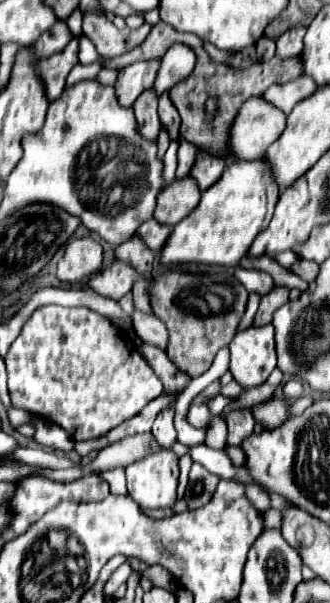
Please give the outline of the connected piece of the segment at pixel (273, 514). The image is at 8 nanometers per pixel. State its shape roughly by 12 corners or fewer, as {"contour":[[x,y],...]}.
{"contour":[[270,508],[263,513],[264,527],[281,529],[282,512]]}

